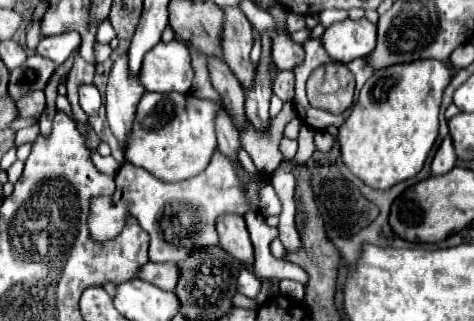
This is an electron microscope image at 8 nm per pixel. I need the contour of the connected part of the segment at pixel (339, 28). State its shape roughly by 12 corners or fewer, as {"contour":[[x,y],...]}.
{"contour":[[366,17],[330,25],[320,41],[334,61],[372,53],[376,25]]}

